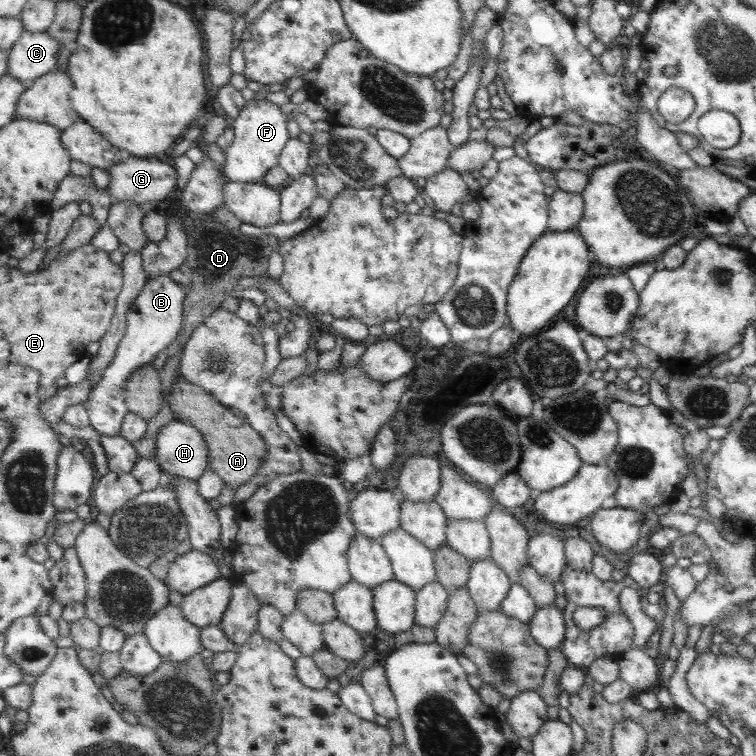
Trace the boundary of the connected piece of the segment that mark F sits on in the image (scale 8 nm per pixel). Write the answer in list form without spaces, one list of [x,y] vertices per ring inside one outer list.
[[[251,99],[236,119],[231,121],[236,137],[233,144],[223,153],[225,165],[221,170],[226,174],[228,182],[264,183],[264,176],[280,164],[281,153],[288,144],[291,134],[287,130],[289,115],[283,114],[279,106],[269,100]]]

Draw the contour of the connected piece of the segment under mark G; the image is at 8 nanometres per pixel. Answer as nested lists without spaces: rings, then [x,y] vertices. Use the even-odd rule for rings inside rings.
[[[131,156],[110,168],[109,192],[115,201],[135,201],[142,206],[165,200],[177,186],[177,170],[154,157]]]

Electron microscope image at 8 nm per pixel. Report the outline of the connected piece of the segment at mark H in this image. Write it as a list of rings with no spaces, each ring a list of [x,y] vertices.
[[[175,420],[161,429],[156,441],[155,461],[164,472],[198,480],[210,468],[208,442],[196,426]]]

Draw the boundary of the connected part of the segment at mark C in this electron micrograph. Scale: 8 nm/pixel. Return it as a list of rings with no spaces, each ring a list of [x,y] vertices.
[[[25,32],[10,52],[9,70],[26,84],[57,71],[60,42],[46,32]]]

